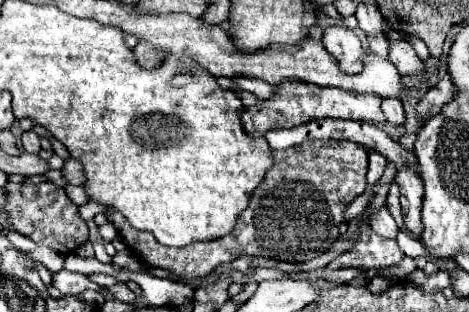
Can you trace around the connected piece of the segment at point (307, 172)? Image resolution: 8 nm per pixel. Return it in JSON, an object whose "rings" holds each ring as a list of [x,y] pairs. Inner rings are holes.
{"rings":[[[311,140],[311,144],[297,144],[281,152],[273,152],[275,164],[271,170],[267,170],[263,184],[255,188],[255,194],[249,200],[247,210],[237,218],[237,224],[229,236],[223,236],[219,240],[211,242],[195,242],[183,248],[163,246],[159,244],[151,232],[143,232],[127,224],[127,218],[119,212],[111,212],[107,218],[115,224],[119,238],[127,244],[127,248],[145,264],[151,268],[165,268],[175,272],[181,278],[203,278],[213,268],[227,260],[235,260],[239,256],[265,256],[275,258],[283,262],[307,262],[331,248],[331,244],[339,238],[339,224],[345,222],[345,208],[365,192],[367,186],[367,150],[361,144],[341,142],[341,140]]]}

